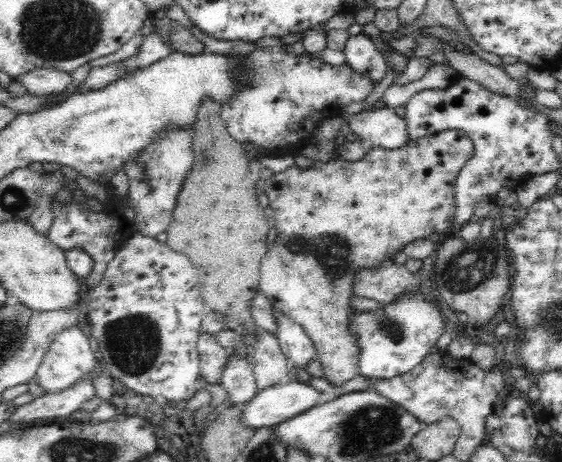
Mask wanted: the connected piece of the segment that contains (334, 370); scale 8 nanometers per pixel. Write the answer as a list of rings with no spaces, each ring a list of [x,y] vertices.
[[[442,131],[440,134],[420,139],[416,144],[404,145],[400,149],[388,151],[380,147],[368,146],[368,151],[364,159],[360,161],[344,161],[342,158],[328,163],[318,162],[315,168],[300,168],[296,165],[287,168],[279,174],[265,181],[265,194],[270,200],[270,207],[274,210],[275,227],[273,232],[276,234],[274,245],[267,251],[264,259],[261,261],[259,269],[259,288],[270,300],[270,303],[279,310],[286,313],[290,318],[299,323],[306,332],[307,337],[312,341],[315,349],[315,355],[320,362],[323,378],[332,387],[342,387],[348,381],[354,379],[358,369],[358,348],[354,344],[354,338],[347,330],[347,315],[352,310],[348,307],[348,298],[353,295],[350,284],[354,281],[355,275],[359,272],[371,271],[372,268],[379,266],[382,260],[392,258],[393,254],[402,249],[407,243],[415,239],[428,238],[431,233],[444,235],[446,229],[451,227],[452,212],[454,210],[454,192],[452,186],[455,182],[457,171],[473,154],[472,141],[460,131]]]

